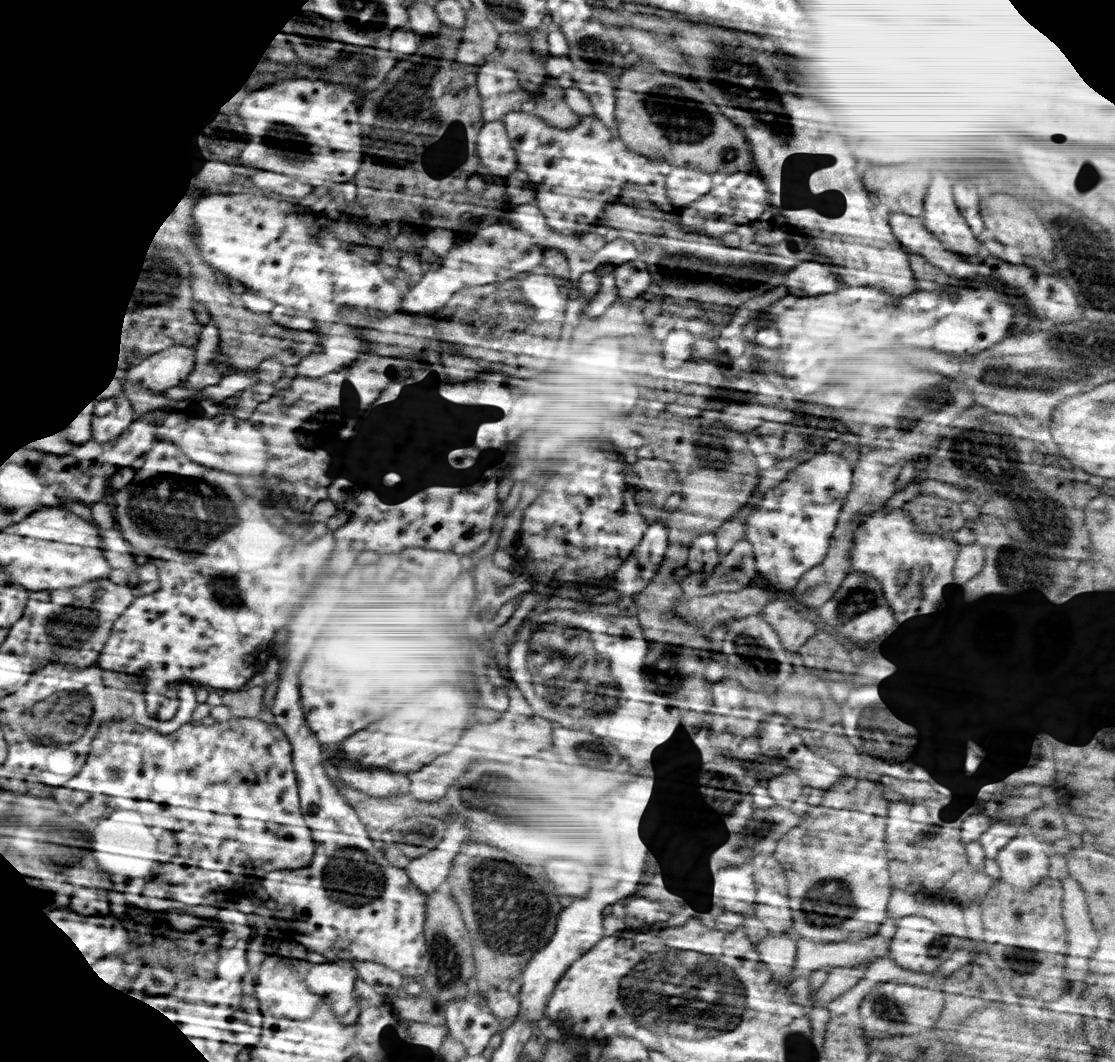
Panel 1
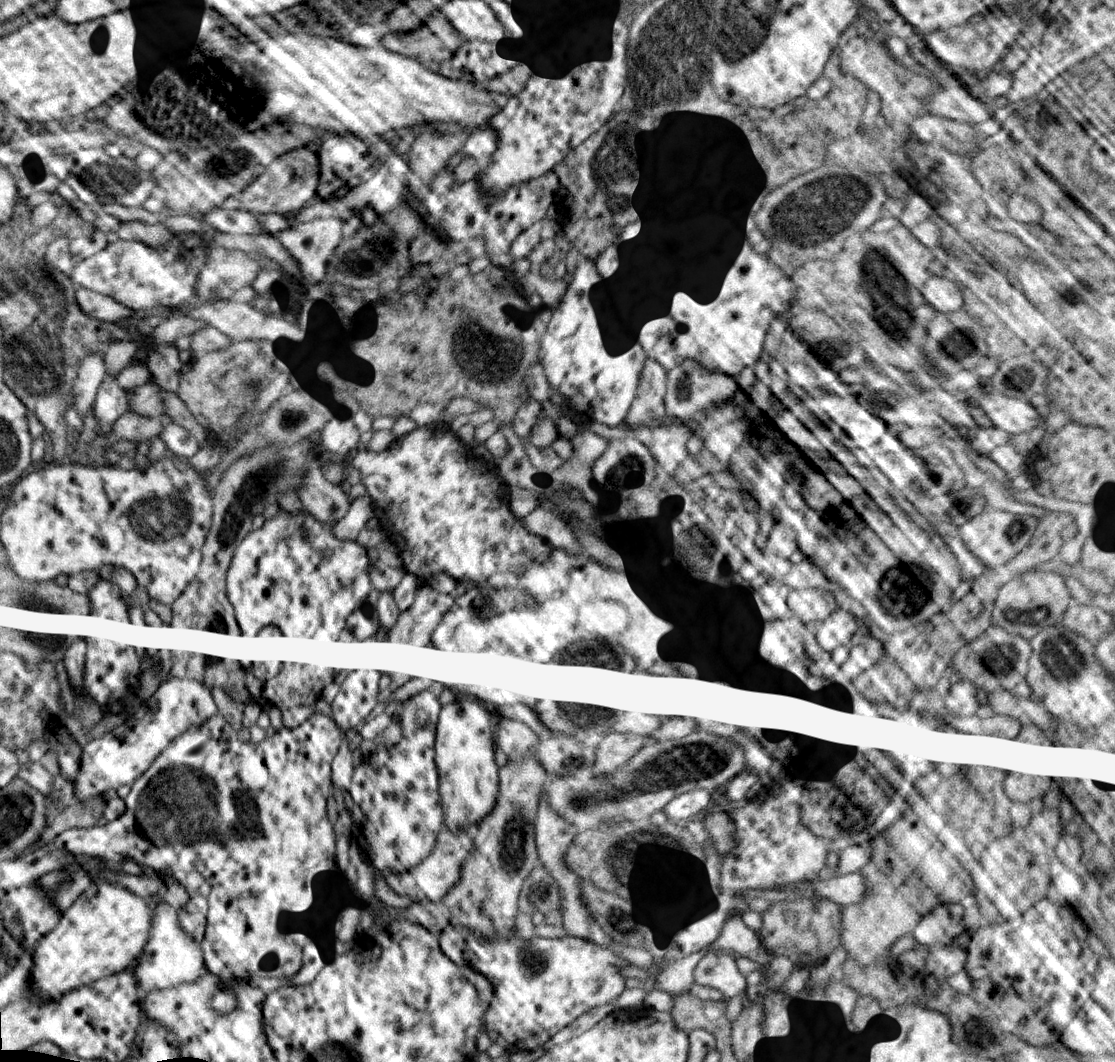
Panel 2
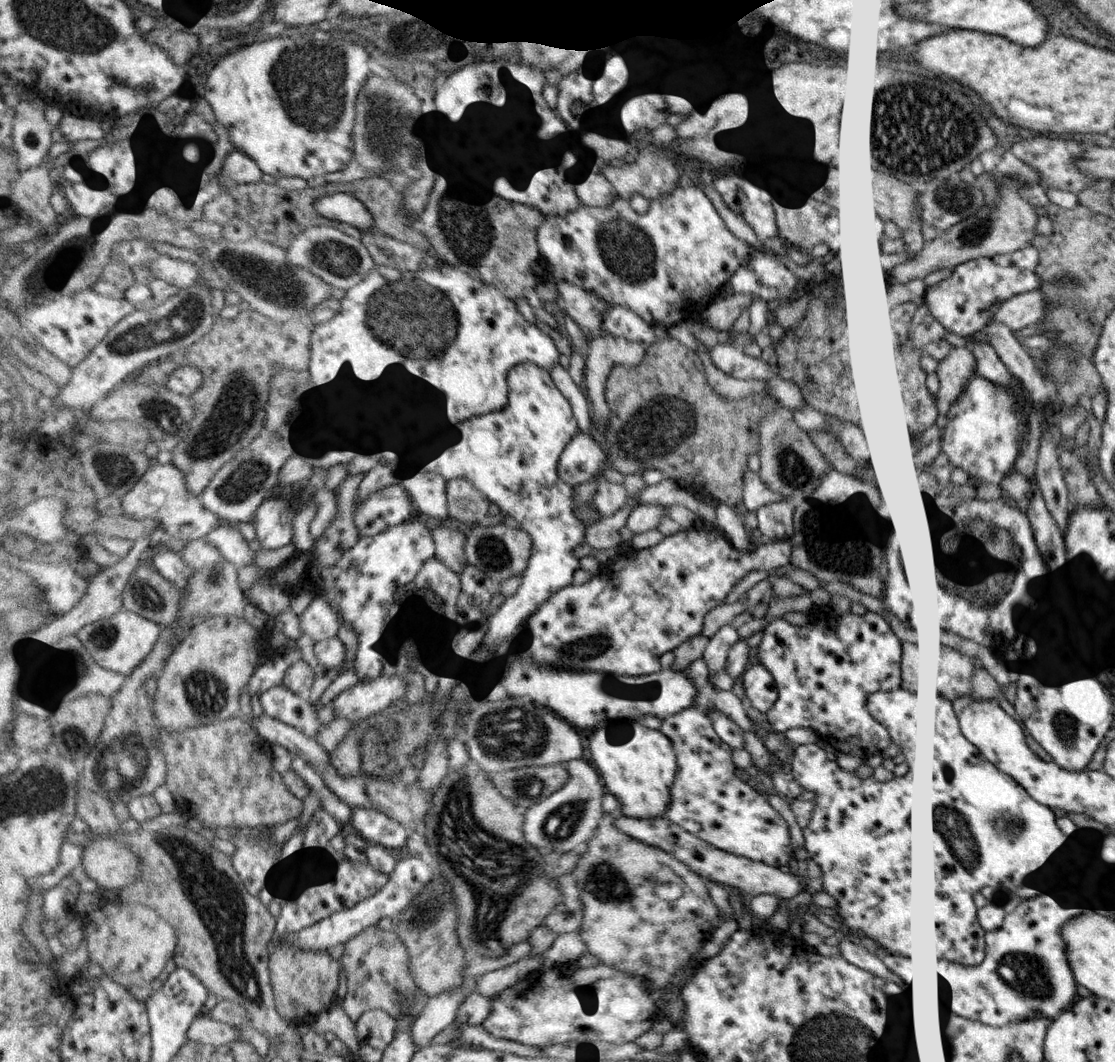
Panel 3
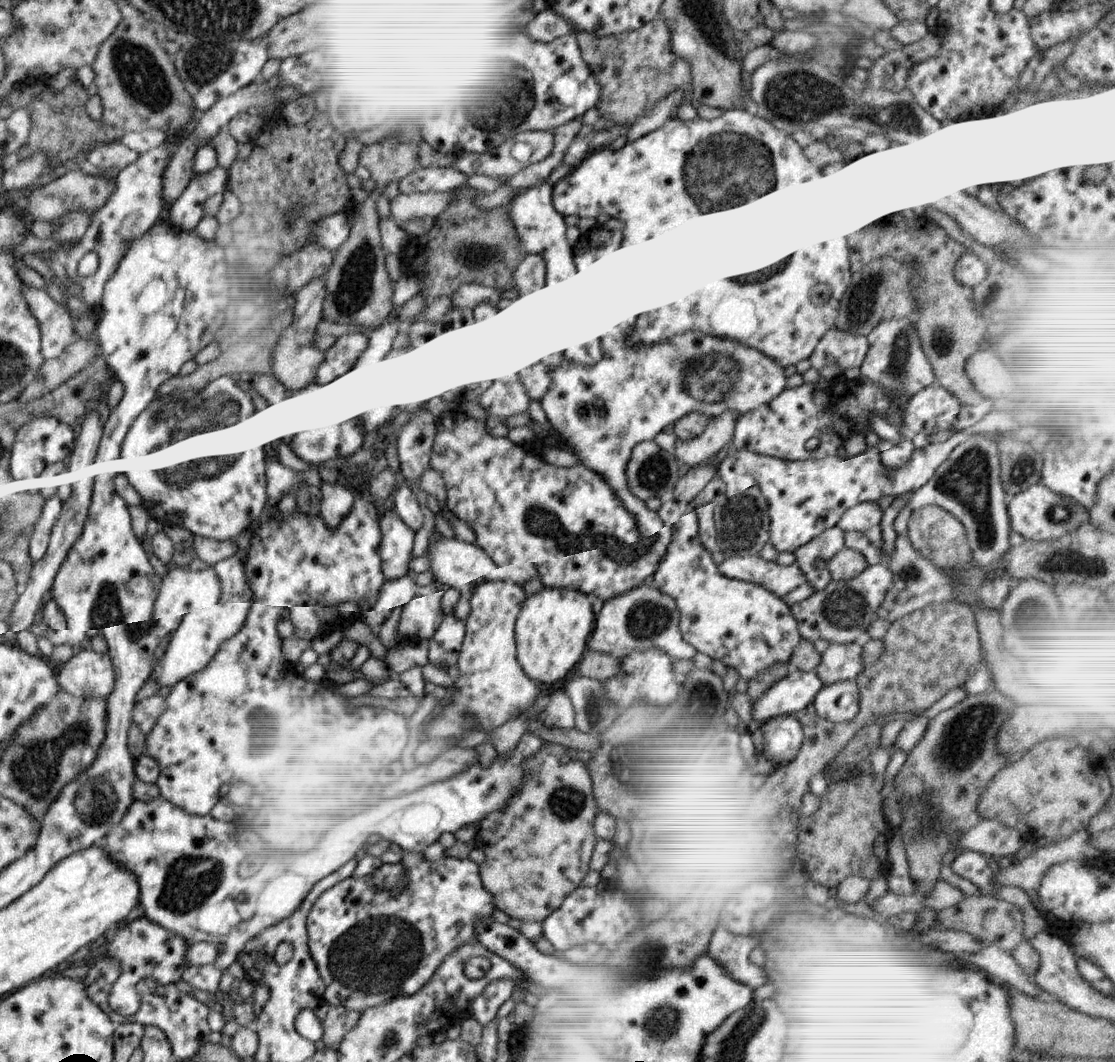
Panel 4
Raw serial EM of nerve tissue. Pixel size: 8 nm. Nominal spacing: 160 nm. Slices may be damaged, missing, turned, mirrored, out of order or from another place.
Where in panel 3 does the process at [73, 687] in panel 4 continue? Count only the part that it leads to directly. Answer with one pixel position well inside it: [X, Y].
[1091, 793]

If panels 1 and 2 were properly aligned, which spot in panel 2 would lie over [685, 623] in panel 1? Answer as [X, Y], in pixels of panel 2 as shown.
[580, 496]

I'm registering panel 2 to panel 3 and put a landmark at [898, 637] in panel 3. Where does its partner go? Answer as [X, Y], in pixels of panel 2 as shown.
[231, 573]

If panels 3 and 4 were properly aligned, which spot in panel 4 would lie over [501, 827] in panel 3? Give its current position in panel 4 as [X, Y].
[650, 712]

